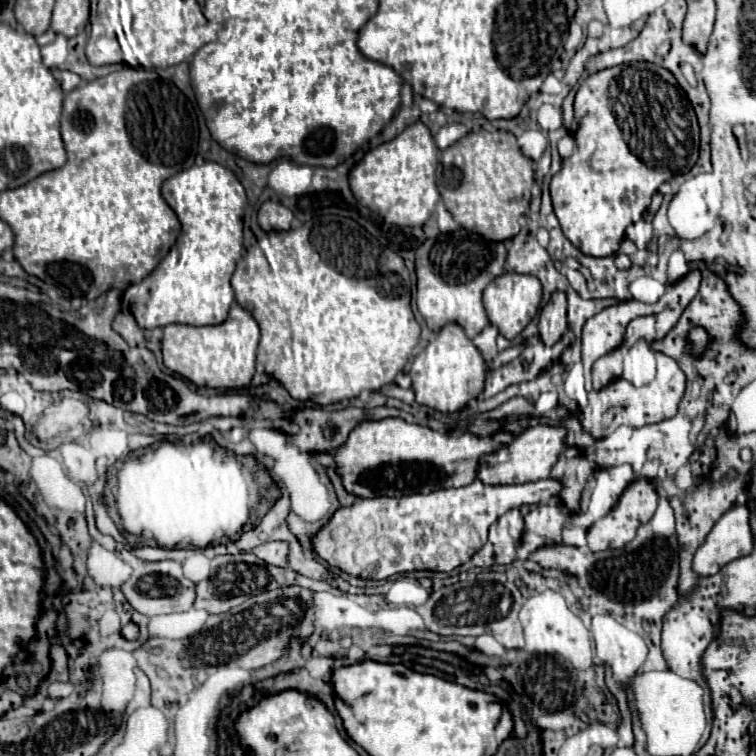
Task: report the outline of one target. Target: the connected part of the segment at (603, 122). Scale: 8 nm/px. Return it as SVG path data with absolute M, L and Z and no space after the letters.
M631 62L631 64L621 64L621 66L613 66L613 68L605 68L601 72L595 72L581 84L581 88L575 94L575 120L579 124L579 128L575 132L575 152L573 152L571 158L563 160L561 172L557 172L553 176L553 180L551 180L551 198L553 198L555 216L559 218L563 234L583 254L597 256L597 258L613 256L619 250L619 244L625 238L625 228L629 224L633 224L633 212L631 212L629 202L633 202L633 200L651 200L651 196L657 192L657 188L663 182L671 180L673 176L679 176L679 174L687 174L695 166L697 156L699 156L699 124L697 124L697 116L695 116L693 106L687 100L685 92L679 88L675 76L669 70L665 70L661 66L655 66L655 64L649 64L649 62Z

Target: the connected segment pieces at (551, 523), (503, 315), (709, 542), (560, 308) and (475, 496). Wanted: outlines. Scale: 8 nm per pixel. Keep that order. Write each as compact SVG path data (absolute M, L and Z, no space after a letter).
M559 504L551 506L537 506L525 516L525 530L539 534L555 544L561 544L561 528L567 520L567 510Z
M505 272L497 276L493 282L489 282L489 286L483 290L483 306L485 306L487 318L493 326L499 328L499 332L507 340L513 340L517 334L521 334L521 330L539 312L539 304L541 304L541 282L537 282L537 278L527 274Z
M747 506L725 512L707 534L703 546L693 556L693 572L697 576L713 576L725 564L747 556L753 550L753 534L749 526Z
M555 292L539 314L539 336L545 346L553 346L567 330L567 298Z
M549 478L517 484L517 486L483 486L479 480L475 480L469 486L433 490L429 494L411 494L401 498L381 496L381 498L357 500L351 506L339 508L311 538L311 544L315 554L321 560L325 560L329 566L339 568L357 578L385 580L389 576L415 572L415 570L449 572L465 564L487 542L487 530L501 514L525 504L537 504L541 498L557 498L559 490L561 490L561 482L549 480Z

